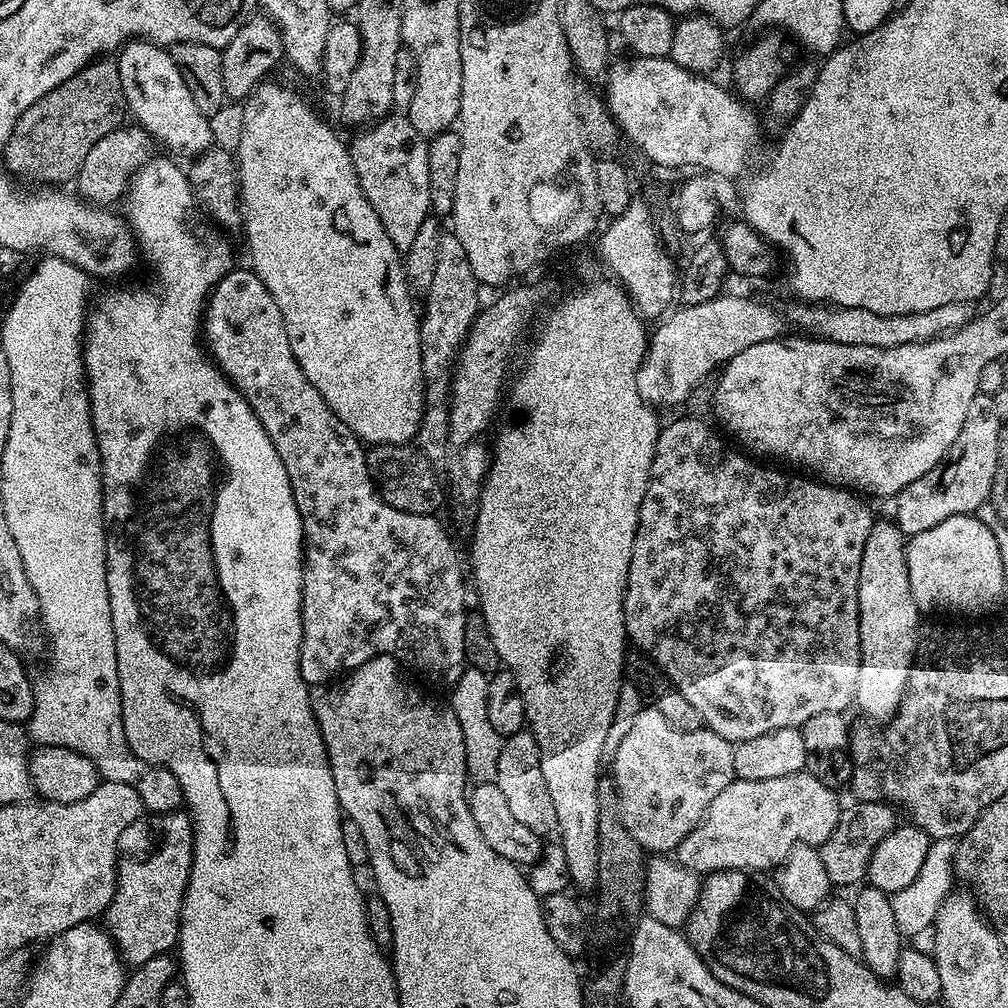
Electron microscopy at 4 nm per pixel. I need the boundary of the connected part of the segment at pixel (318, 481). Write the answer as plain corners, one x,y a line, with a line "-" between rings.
237,267
235,270
226,273
223,278
218,281
216,287
212,289
212,295
208,298
208,303
204,306
204,315
202,317
202,344
206,349
207,355
211,357
217,368
232,381
232,385
239,390
246,398
246,402
252,408
252,413
258,418
258,422
262,422
262,426
266,430
266,434
270,438
270,442
274,444
274,450
278,450
278,454
282,458
282,466
286,466
286,474
290,478
290,486
294,494
294,502
298,506
298,514
302,518
302,526
304,527
304,585
302,586
302,606
300,607
300,617
302,618
302,646
300,647
300,673
304,679
304,683
309,686
324,686
333,678
339,677
341,674
347,673
353,668
361,668
368,660
373,660
376,656
393,656
397,662
404,660
408,664
413,664
420,672
429,672
432,676
437,676
440,680
445,680
448,686
458,682
458,678
464,673
466,661
464,661
464,627
467,626
468,620
464,617
464,576
466,580
466,572
460,569
460,556
456,553
456,548
452,545
452,540
448,537
448,532
442,525
436,521
435,515
419,516
418,514
406,513
402,510
393,508
388,505
379,495
376,489
376,484
372,480
371,470
368,469
366,448
362,441
357,438
342,421
335,416
330,410
330,406
322,398
322,394
318,394
318,390
314,390
314,386
306,378
306,374
302,374
302,366
298,366
298,358
294,358
294,350
290,350
290,338
286,334
286,322
282,318
282,310
278,310
278,302
274,302
274,298
270,294
270,290
266,290
266,286
256,276
256,273
249,270
247,267

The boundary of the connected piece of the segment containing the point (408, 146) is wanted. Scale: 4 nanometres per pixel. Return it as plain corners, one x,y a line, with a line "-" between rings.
389,114
377,124
365,127
356,136
356,141
351,141
352,165
360,185
364,191
364,197
370,202
370,206
378,214
386,234
394,242
394,246
401,254
410,250
418,229
422,222
432,212
430,202
430,162
428,161
428,140
420,135
418,130
409,122
407,115

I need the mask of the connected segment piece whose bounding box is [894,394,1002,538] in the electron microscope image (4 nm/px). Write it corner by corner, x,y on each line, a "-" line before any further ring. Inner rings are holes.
977,394
974,402
970,402
970,410
966,410
966,422
962,422
962,430
958,438
954,439
944,457
934,467
917,481
910,482
902,491
895,496
898,502
897,516
894,519
900,531
905,537
911,538
922,534
922,530
930,530
946,518
966,516
979,513
980,507
989,503
994,486
994,474
998,470
998,450
1000,449
1000,430
1002,422
998,418
998,409
994,407
992,396

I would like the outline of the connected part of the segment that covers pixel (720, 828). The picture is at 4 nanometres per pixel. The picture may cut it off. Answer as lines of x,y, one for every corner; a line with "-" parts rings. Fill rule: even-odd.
807,770
798,774
786,774
786,778
762,778
761,780
735,779
730,786
726,786
726,790
722,790
722,794
718,794
718,798
714,798
714,802
708,808
708,812
704,815
704,819
701,820
700,825
690,834
686,834
684,841
676,847
674,859
683,868
688,868
697,874
711,874
713,872
725,872
726,870
753,874
752,872
764,872
767,868
773,867
772,869
775,869
784,863
784,860
794,846
798,846
799,844
815,844
819,846
826,842
826,838
830,838
830,834
834,834
842,811
842,803
840,804
840,800
836,795
838,795
837,789
826,786
818,778
814,778
812,773

